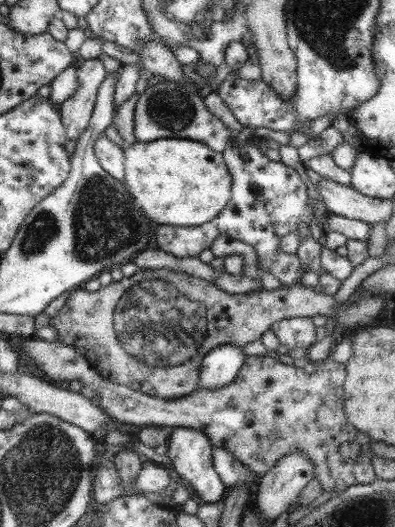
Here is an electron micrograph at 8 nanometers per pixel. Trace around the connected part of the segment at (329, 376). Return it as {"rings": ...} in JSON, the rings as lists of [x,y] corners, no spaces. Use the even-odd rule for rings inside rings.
{"rings":[[[36,338],[28,340],[19,348],[38,366],[46,381],[80,380],[88,386],[94,394],[100,397],[100,407],[109,417],[117,423],[135,424],[145,427],[190,427],[194,430],[204,431],[213,448],[223,448],[226,452],[238,459],[249,471],[261,476],[277,464],[283,456],[297,450],[301,452],[312,465],[311,477],[322,489],[321,493],[342,492],[352,485],[371,484],[376,478],[373,470],[372,456],[368,438],[352,428],[344,418],[344,382],[346,378],[345,365],[332,361],[329,356],[321,357],[316,362],[315,371],[310,374],[302,372],[301,365],[294,368],[294,362],[286,366],[280,362],[272,362],[268,355],[248,355],[240,367],[237,377],[230,384],[208,390],[204,387],[196,388],[185,397],[166,400],[147,394],[142,394],[124,385],[117,385],[97,375],[87,360],[78,354],[73,347],[64,346],[58,342],[43,342]],[[356,442],[360,445],[357,459],[345,459],[338,453],[340,444]]]}

